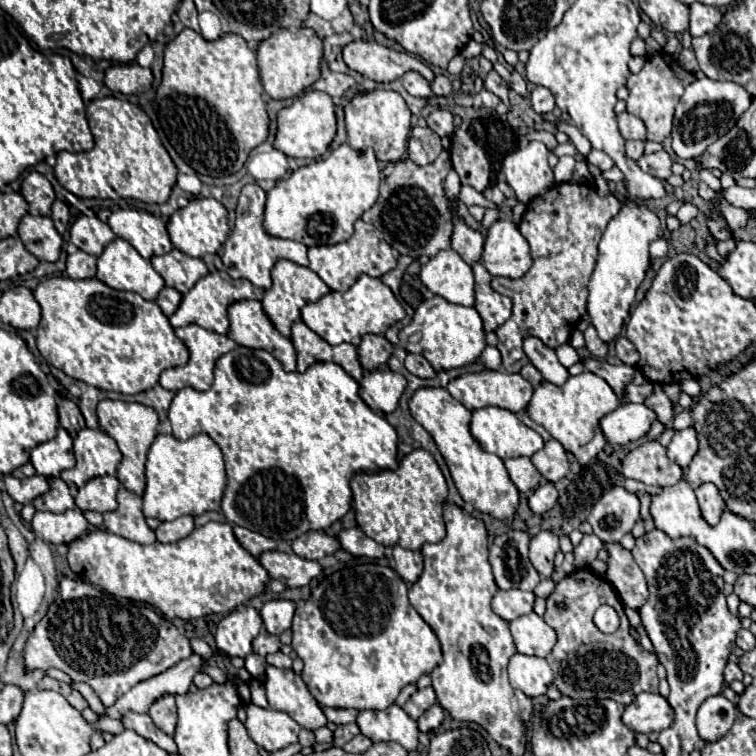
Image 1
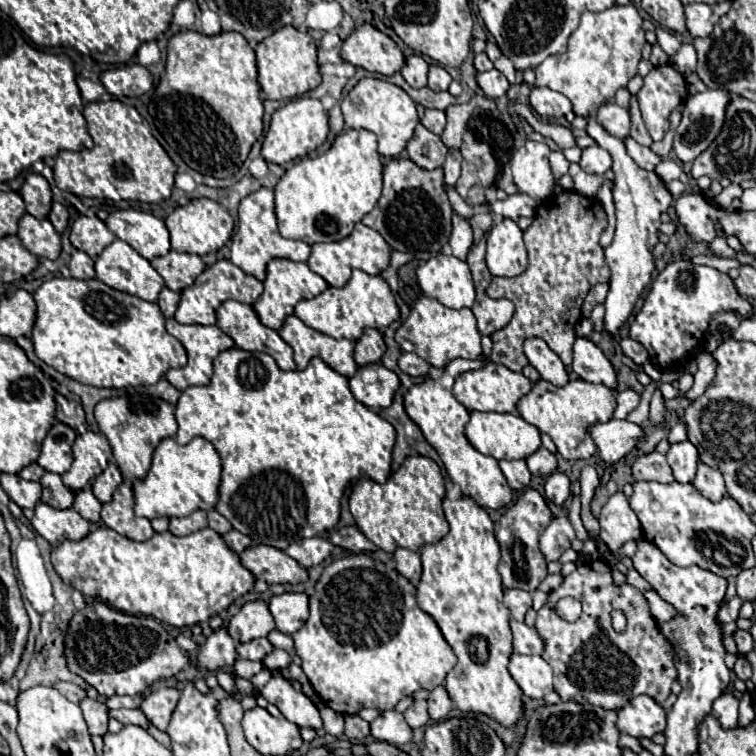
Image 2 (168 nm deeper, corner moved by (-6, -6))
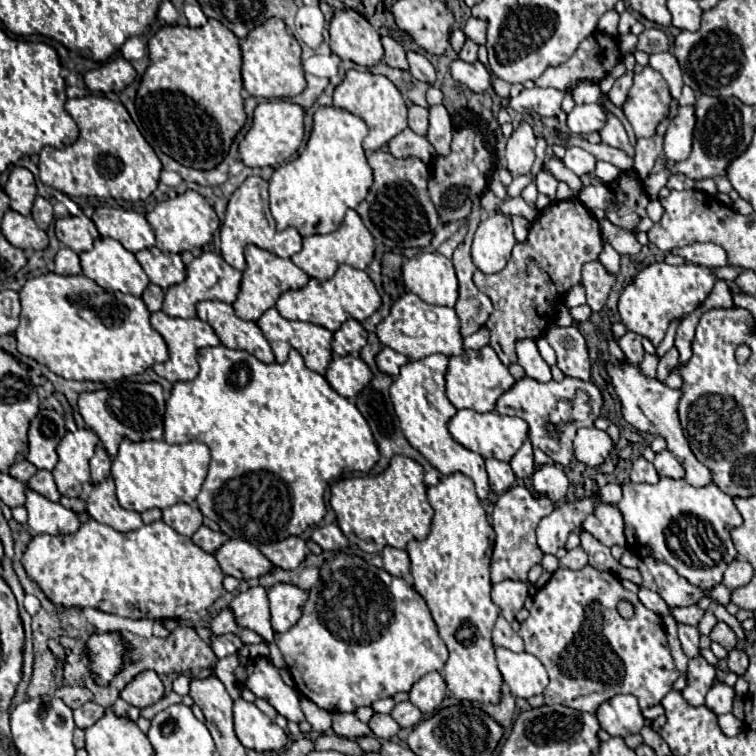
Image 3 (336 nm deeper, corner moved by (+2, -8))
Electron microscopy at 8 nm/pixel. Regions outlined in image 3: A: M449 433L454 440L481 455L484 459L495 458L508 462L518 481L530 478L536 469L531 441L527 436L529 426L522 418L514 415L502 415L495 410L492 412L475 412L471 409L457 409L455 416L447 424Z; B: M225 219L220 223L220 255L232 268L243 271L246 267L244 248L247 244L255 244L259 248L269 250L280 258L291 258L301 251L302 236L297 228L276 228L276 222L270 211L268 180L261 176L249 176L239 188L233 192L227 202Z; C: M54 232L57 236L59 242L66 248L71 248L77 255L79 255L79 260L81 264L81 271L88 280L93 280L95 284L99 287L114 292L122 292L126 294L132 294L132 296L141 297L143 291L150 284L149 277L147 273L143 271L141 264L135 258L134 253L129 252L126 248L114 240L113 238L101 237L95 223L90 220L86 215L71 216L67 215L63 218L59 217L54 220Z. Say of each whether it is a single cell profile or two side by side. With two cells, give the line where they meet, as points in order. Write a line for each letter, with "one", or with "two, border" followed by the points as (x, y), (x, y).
A: two, border (526, 438), (516, 450), (509, 462)
B: one
C: two, border (99, 234), (93, 241), (91, 249), (80, 251), (77, 254)

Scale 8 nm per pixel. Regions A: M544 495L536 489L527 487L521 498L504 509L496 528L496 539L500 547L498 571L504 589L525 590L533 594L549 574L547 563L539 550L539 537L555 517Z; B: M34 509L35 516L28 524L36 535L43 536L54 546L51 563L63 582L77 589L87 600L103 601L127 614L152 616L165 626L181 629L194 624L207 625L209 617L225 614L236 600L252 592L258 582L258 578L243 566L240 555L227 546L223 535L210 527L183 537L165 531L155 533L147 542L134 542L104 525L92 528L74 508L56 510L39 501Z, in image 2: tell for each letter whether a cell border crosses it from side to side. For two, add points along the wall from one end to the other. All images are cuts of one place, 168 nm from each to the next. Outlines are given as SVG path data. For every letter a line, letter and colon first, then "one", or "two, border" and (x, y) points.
A: one
B: two, border (91, 527), (89, 532), (80, 539), (76, 541), (65, 539), (54, 547)

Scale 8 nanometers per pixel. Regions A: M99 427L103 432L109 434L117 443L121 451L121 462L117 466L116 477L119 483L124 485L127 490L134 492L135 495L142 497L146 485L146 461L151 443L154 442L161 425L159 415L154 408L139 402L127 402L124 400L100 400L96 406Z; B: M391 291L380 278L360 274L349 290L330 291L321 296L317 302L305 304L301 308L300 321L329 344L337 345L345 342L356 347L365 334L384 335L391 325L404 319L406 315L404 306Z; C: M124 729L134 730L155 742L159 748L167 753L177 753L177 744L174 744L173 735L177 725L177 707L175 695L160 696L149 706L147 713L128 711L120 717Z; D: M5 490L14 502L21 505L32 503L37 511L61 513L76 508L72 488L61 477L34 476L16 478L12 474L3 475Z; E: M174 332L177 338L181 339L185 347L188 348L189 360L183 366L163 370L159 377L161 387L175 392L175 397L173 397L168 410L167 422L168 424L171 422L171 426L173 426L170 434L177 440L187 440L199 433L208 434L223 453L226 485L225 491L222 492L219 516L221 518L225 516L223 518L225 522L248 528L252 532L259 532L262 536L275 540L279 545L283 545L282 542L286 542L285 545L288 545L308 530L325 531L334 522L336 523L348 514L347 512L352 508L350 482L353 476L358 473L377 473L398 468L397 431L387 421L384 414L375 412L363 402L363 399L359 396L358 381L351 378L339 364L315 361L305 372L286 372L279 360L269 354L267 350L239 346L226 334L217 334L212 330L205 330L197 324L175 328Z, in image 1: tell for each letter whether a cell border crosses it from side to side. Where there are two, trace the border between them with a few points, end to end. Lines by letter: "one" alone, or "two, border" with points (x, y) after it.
A: one
B: one
C: two, border (145, 713), (160, 729), (172, 737)
D: two, border (48, 477), (48, 489), (41, 493), (32, 503)
E: two, border (237, 345), (214, 362), (213, 378), (205, 390), (186, 385), (175, 393)

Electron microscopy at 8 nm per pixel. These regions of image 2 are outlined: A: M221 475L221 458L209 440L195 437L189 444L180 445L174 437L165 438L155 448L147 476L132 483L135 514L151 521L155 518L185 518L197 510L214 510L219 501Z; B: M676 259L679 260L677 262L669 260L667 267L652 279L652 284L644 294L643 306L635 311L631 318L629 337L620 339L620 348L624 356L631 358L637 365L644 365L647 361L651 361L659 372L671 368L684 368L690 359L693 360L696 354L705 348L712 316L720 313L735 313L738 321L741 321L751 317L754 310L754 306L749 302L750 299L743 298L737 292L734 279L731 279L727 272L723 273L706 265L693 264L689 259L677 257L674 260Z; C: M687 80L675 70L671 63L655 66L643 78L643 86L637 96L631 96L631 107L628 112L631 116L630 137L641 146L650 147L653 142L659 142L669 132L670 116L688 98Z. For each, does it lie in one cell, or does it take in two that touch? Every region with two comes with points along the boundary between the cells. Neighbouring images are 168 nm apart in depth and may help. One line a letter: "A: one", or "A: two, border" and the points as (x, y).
A: one
B: two, border (629, 337), (642, 345), (650, 360)
C: two, border (636, 96), (642, 122), (654, 141)

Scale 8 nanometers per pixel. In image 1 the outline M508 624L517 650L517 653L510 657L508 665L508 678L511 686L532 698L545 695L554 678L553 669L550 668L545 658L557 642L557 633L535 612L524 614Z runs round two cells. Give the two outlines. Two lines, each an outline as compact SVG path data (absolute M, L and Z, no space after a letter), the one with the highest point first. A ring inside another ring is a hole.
M535 612L508 622L517 653L546 658L557 642L557 633Z
M516 653L509 660L508 678L513 688L533 698L546 694L554 673L545 658Z

